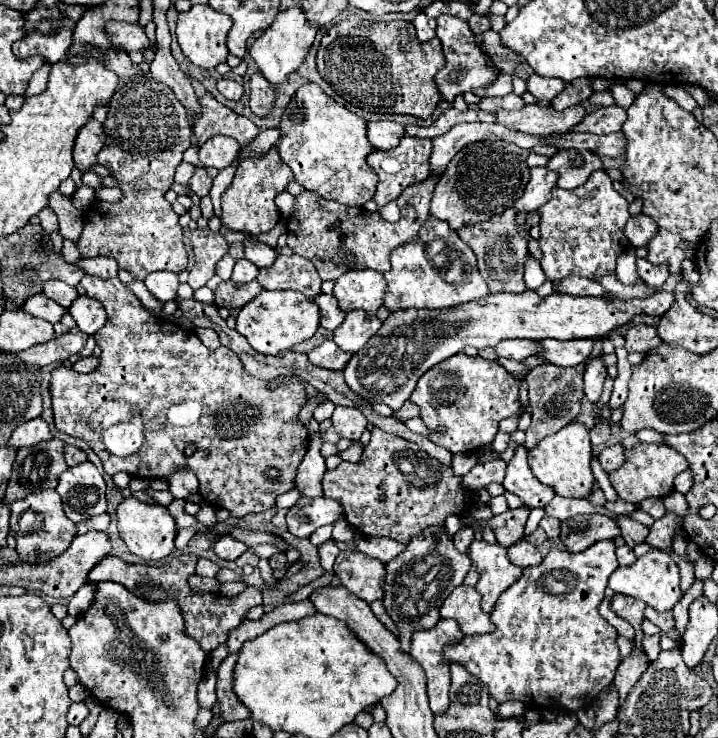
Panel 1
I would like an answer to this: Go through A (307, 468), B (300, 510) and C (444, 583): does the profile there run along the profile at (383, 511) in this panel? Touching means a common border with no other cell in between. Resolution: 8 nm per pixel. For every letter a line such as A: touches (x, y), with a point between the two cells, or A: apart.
A: touches (322, 482)
B: touches (337, 502)
C: touches (423, 532)

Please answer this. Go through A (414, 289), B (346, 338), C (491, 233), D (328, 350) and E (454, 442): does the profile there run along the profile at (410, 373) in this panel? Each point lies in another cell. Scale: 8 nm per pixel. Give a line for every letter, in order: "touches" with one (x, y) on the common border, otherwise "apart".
A: touches (440, 308)
B: touches (369, 339)
C: touches (508, 292)
D: touches (347, 362)
E: touches (431, 368)

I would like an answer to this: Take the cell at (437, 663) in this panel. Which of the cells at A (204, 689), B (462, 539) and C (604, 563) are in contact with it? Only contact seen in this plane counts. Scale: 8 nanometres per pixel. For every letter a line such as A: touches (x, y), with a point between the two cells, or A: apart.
A: apart
B: apart
C: touches (445, 645)

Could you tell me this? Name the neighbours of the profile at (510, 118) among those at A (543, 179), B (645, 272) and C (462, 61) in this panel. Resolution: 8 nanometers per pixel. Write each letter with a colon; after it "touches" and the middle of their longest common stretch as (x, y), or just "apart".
A: apart
B: apart
C: apart

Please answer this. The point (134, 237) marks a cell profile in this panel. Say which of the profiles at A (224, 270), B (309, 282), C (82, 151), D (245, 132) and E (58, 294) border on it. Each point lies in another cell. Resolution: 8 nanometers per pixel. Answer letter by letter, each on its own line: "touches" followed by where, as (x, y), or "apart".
A: apart
B: apart
C: touches (103, 143)
D: touches (192, 132)
E: apart

